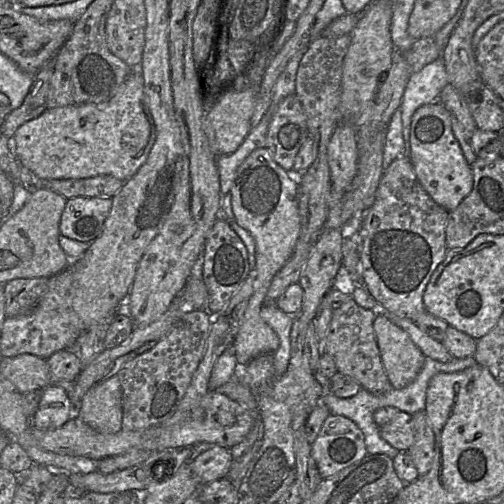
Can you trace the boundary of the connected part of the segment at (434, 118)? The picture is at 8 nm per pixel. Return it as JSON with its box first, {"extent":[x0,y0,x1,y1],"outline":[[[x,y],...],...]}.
{"extent":[410,102,473,212],"outline":[[[440,102],[420,106],[410,127],[410,161],[423,189],[448,212],[454,210],[473,188],[471,166],[467,163],[451,127],[451,114]]]}

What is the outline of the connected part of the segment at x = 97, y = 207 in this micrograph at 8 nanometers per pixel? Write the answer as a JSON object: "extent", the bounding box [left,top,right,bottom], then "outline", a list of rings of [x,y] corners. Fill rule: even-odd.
{"extent":[59,197,112,243],"outline":[[[109,197],[67,199],[59,231],[70,239],[91,243],[102,234],[111,207],[112,198]]]}

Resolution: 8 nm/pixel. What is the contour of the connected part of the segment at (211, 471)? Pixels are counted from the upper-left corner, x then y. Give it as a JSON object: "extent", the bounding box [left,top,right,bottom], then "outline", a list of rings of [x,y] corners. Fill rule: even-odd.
{"extent":[190,445,232,484],"outline":[[[213,445],[210,449],[195,456],[190,467],[201,484],[225,478],[232,464],[230,449],[221,445]]]}

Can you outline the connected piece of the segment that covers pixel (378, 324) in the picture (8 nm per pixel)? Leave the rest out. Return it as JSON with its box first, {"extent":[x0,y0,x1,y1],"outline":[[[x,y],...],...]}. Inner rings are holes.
{"extent":[373,313,426,389],"outline":[[[378,313],[373,322],[383,367],[394,389],[410,384],[422,369],[426,356],[403,329]]]}

